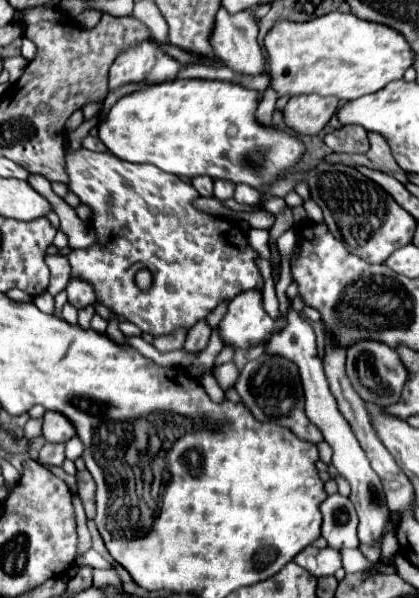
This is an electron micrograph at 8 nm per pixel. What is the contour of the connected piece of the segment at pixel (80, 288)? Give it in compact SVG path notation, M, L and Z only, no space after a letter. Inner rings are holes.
M72 278L68 282L68 302L76 304L76 308L82 308L82 306L88 306L88 304L94 304L96 302L96 294L94 294L94 288L88 280L80 280L80 278Z

